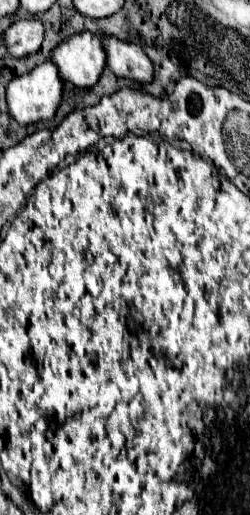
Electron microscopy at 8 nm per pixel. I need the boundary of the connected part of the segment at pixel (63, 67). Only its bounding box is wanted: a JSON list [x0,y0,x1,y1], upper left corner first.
[49,32,105,88]

